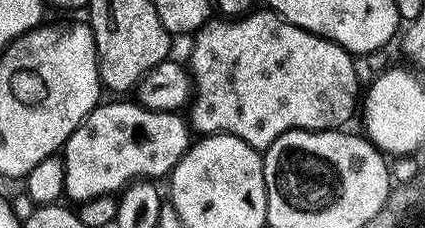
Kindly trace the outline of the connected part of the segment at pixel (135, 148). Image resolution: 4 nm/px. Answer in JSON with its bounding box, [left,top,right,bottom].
[63,101,193,203]

